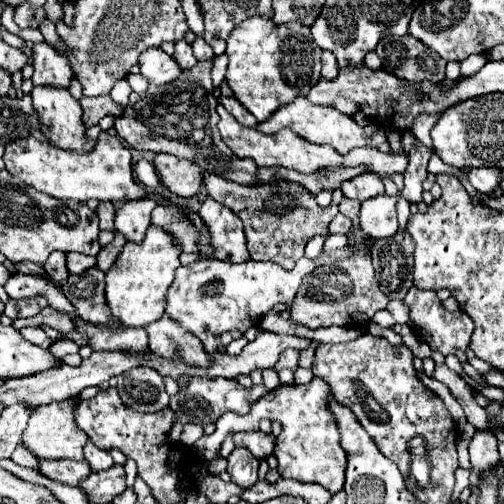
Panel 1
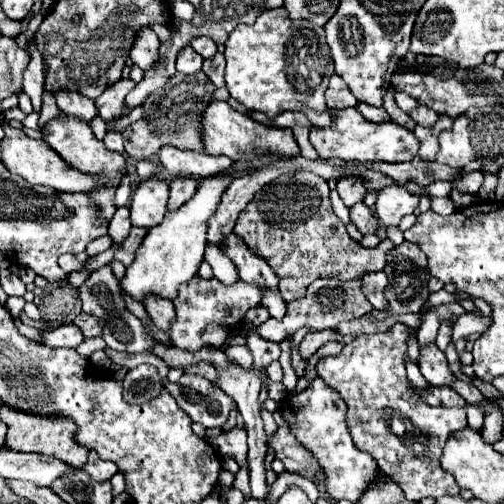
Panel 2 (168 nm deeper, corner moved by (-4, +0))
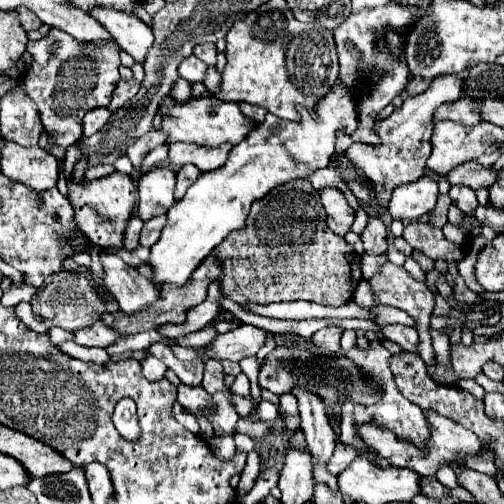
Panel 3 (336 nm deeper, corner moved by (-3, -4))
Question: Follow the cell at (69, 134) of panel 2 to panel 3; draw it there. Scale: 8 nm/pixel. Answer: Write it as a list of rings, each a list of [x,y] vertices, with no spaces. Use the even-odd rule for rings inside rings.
[[[120,172],[98,180],[84,180],[84,184],[76,184],[76,180],[70,178],[68,192],[70,192],[70,202],[74,206],[74,218],[78,228],[94,244],[108,248],[124,248],[124,230],[128,226],[128,218],[132,216],[136,204],[136,186],[132,178]]]

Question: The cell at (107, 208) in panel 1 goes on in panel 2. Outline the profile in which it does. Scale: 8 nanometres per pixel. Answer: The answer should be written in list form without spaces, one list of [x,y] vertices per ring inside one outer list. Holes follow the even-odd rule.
[[[123,206],[123,208],[117,208],[115,216],[111,218],[109,222],[109,236],[113,238],[113,242],[121,244],[127,236],[129,236],[129,230],[131,230],[131,222],[129,222],[129,208]]]

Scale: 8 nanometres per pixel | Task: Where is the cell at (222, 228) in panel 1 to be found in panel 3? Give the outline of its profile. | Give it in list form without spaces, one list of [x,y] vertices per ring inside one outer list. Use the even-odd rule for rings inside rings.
[[[296,388],[292,394],[298,398],[298,404],[300,404],[302,432],[304,432],[308,450],[318,462],[314,464],[314,482],[326,484],[330,490],[338,492],[336,476],[332,476],[326,468],[326,462],[330,460],[336,446],[336,434],[326,418],[324,404],[316,394],[306,392],[304,388]]]

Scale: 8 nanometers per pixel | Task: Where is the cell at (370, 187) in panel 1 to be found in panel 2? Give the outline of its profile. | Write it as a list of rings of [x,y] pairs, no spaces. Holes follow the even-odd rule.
[[[347,176],[347,178],[341,178],[337,182],[337,192],[341,196],[341,200],[345,202],[345,206],[353,206],[357,202],[361,202],[367,194],[367,188],[365,188],[365,182],[361,178],[355,178],[355,176]]]

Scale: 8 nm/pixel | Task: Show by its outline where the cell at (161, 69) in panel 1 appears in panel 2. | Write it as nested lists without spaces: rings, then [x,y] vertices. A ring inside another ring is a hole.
[[[151,28],[141,30],[137,34],[137,40],[131,48],[131,60],[135,66],[139,66],[143,72],[145,70],[153,70],[153,66],[157,66],[157,58],[159,58],[159,38],[155,36],[155,32]]]

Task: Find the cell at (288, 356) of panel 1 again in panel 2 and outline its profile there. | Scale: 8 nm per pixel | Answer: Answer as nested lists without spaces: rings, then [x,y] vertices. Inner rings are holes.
[[[323,330],[323,332],[309,332],[303,342],[299,344],[299,354],[307,360],[319,346],[323,346],[329,340],[343,340],[343,336],[337,330]]]

